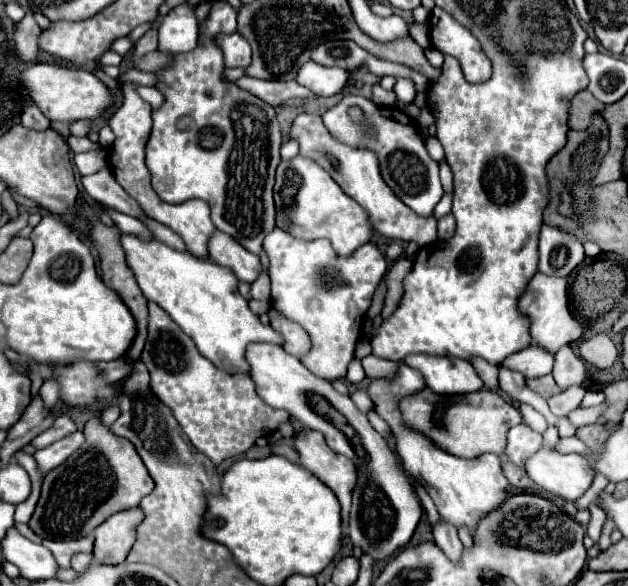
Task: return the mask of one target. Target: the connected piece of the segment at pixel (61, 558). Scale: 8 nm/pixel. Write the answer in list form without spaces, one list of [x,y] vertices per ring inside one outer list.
[[[81,537],[81,539],[71,539],[71,541],[51,541],[45,539],[43,545],[51,549],[55,561],[59,567],[69,567],[69,561],[75,553],[79,551],[91,551],[93,549],[93,537]]]

